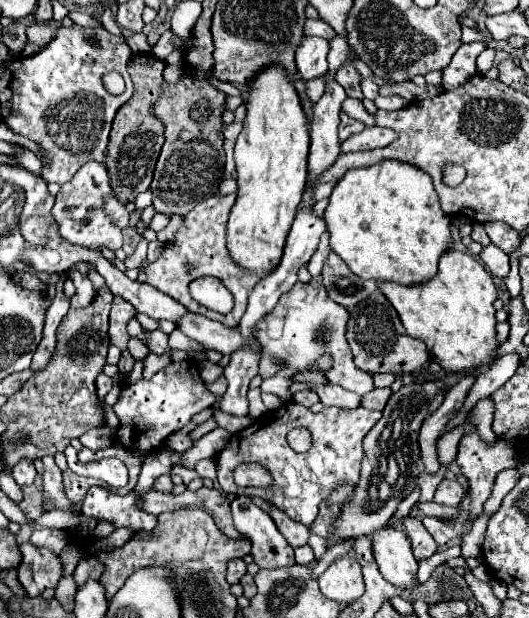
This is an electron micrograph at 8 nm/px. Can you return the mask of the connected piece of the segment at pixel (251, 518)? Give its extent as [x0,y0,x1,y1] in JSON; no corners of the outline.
[232,496,294,570]

